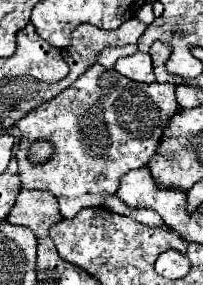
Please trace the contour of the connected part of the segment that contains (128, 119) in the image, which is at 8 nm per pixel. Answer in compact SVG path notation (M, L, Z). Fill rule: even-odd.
M92 65L78 81L74 81L68 89L64 89L60 95L50 99L48 103L42 103L40 107L32 109L26 117L22 117L16 125L22 131L20 147L16 151L18 159L18 175L22 189L46 189L54 193L58 199L60 215L64 219L72 219L78 215L78 211L86 207L102 207L104 201L116 193L120 177L126 175L132 169L146 167L146 163L156 153L158 141L162 139L164 127L168 127L168 121L174 113L178 113L176 93L174 85L170 83L138 83L124 75L120 75L116 69L106 69L102 65ZM36 141L48 141L54 147L54 153L48 161L32 163L28 159L30 147Z

